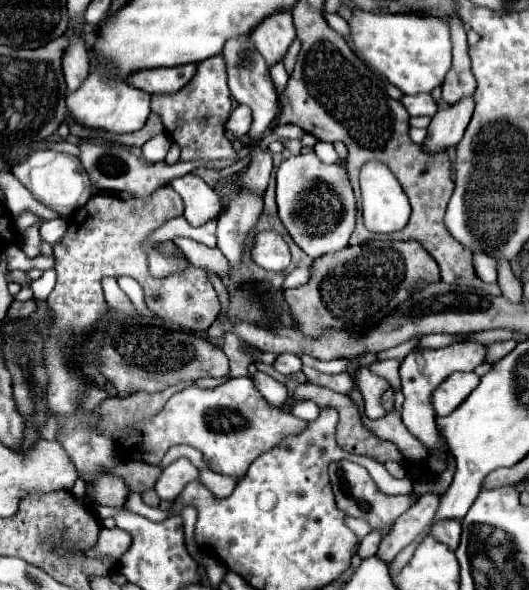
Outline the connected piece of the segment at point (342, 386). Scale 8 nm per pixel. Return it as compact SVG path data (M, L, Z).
M302 366L302 372L306 374L306 378L310 380L310 384L318 384L324 388L330 388L338 394L350 396L350 392L354 390L354 378L348 372L342 374L322 374L310 366Z

